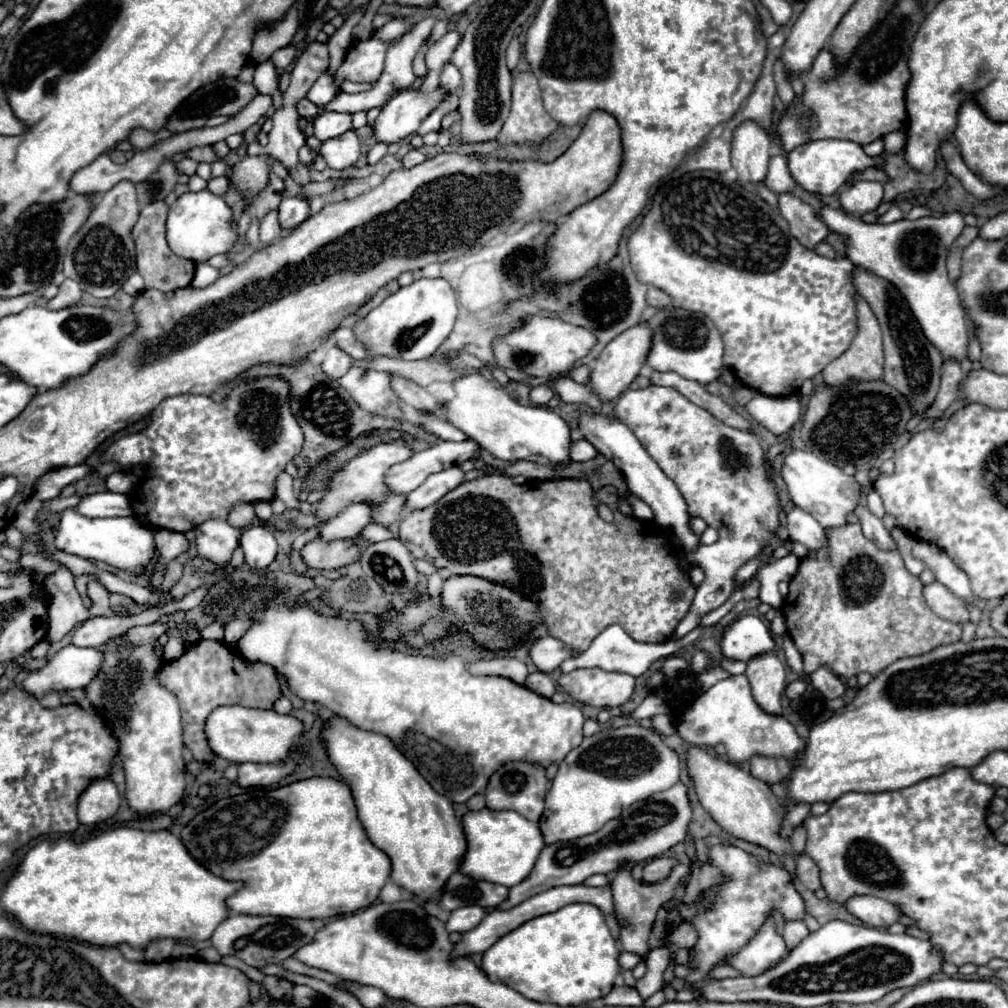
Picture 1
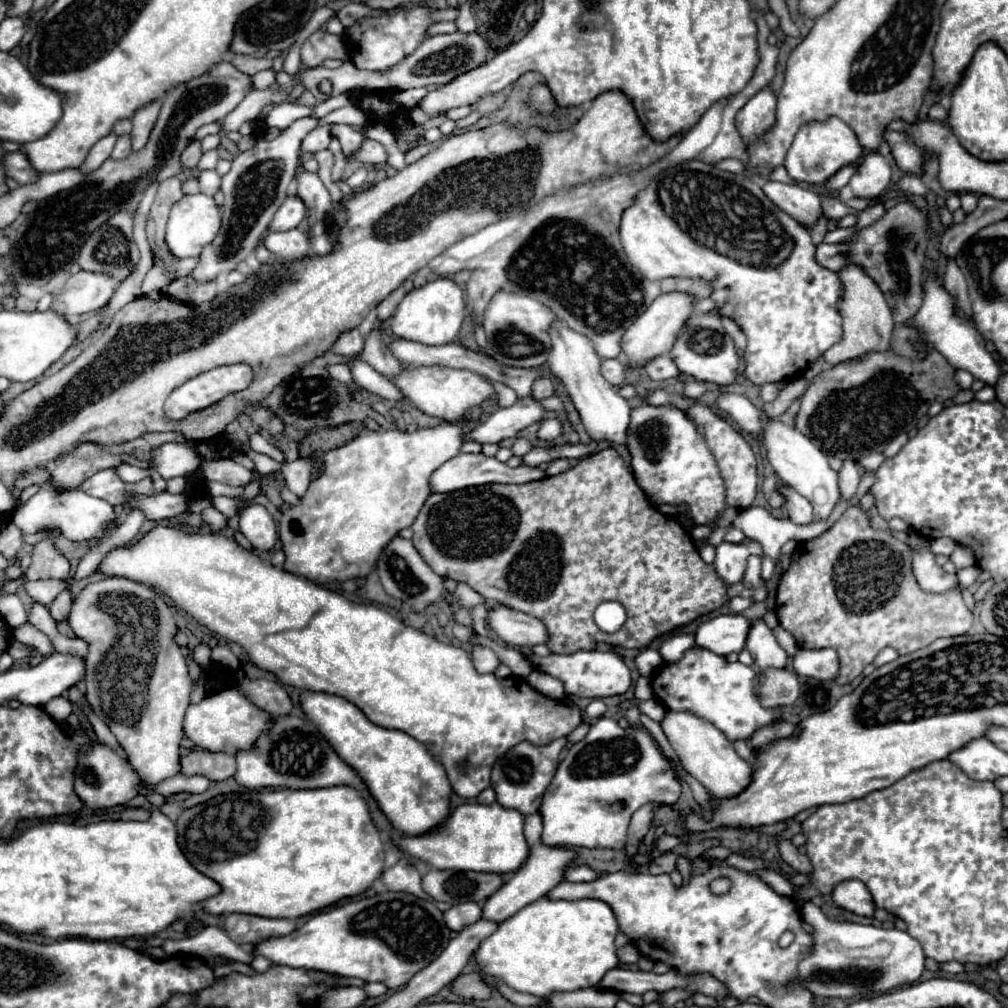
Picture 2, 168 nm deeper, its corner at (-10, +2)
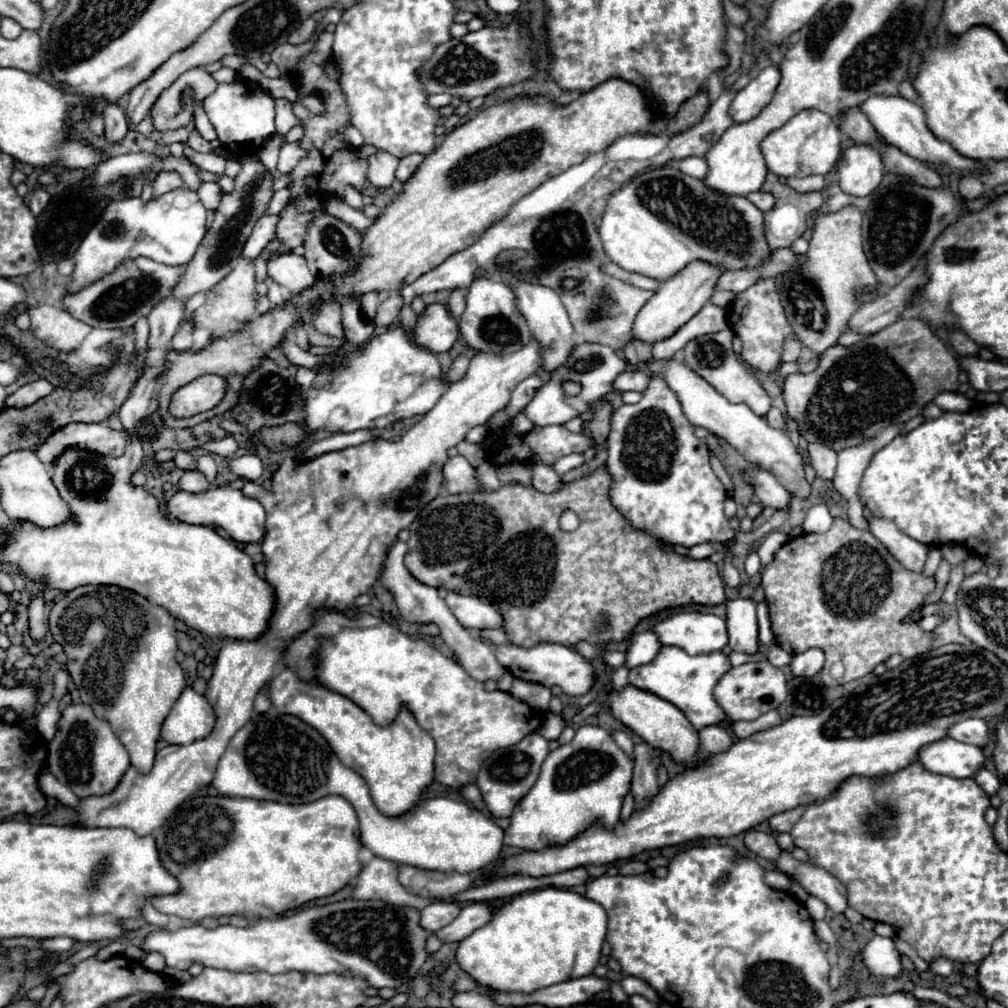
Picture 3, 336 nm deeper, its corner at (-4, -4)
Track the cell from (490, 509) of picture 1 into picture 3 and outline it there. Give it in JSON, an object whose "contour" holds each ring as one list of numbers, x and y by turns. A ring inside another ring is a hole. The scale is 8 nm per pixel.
{"contour":[[601,466,591,476,569,482,569,484,563,484,563,488,553,492,553,494,539,494,537,490,525,488,521,484,509,484,509,486,503,486,501,490,497,490,497,492,485,492,485,494,481,494,481,492,467,494,465,492,465,494,455,494,455,496,439,496,431,504,427,504,419,512,417,520,409,526,411,538,409,538,409,552,405,556,405,566,407,566,409,574,415,580,419,580,421,584,427,584,427,586,433,586,433,588,453,590,457,594,471,594,471,596,477,596,481,600,491,602,499,610,499,614,503,616,503,622,505,622,503,632,507,634,507,638,513,644,519,644,519,646,533,646,533,644,539,644,539,642,575,646,579,640,587,640,591,644,603,646,607,642,627,640,639,620,643,620,645,616,651,616,659,610,675,608,675,606,687,606,687,604,723,604,725,602,725,592,723,592,723,580,717,572,717,566,711,560,687,560,679,554,665,554,659,548,661,540,653,538,651,534,635,530,613,508,613,504,609,502,609,496,607,496,609,484,611,484,609,474,605,472,605,466],[563,510,573,510,581,518,581,524,575,532,563,532,559,528,559,516,561,516]]}

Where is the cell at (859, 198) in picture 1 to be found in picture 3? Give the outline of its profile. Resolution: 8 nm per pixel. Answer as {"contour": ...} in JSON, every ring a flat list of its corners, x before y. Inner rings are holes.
{"contour":[[853,144,843,150,837,164,839,186,851,196,871,194,883,178,881,154,871,144]]}

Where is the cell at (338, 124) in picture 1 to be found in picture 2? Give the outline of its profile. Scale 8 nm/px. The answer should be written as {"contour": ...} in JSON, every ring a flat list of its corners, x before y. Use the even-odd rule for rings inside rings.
{"contour":[[325,124,325,126,315,128,311,134,307,134,307,138,303,140,303,150,319,152,319,150,325,150,329,142,331,142,331,124]]}

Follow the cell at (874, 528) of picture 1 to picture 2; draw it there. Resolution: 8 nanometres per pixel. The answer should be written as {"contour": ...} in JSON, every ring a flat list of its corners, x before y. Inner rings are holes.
{"contour":[[845,462,843,468,839,470,839,488,843,500,851,500,855,496,859,488,859,480,861,480,861,472,857,470,855,462]]}

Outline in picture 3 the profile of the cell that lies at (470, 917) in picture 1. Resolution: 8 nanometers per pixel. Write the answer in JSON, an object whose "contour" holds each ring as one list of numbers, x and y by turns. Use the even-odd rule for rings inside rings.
{"contour":[[435,900,433,904,425,906,419,914,421,914,421,926,429,932,437,932,437,928,443,928,445,924,449,924,451,920,457,918,457,914,461,912,461,908,455,902,445,902,445,900]]}

